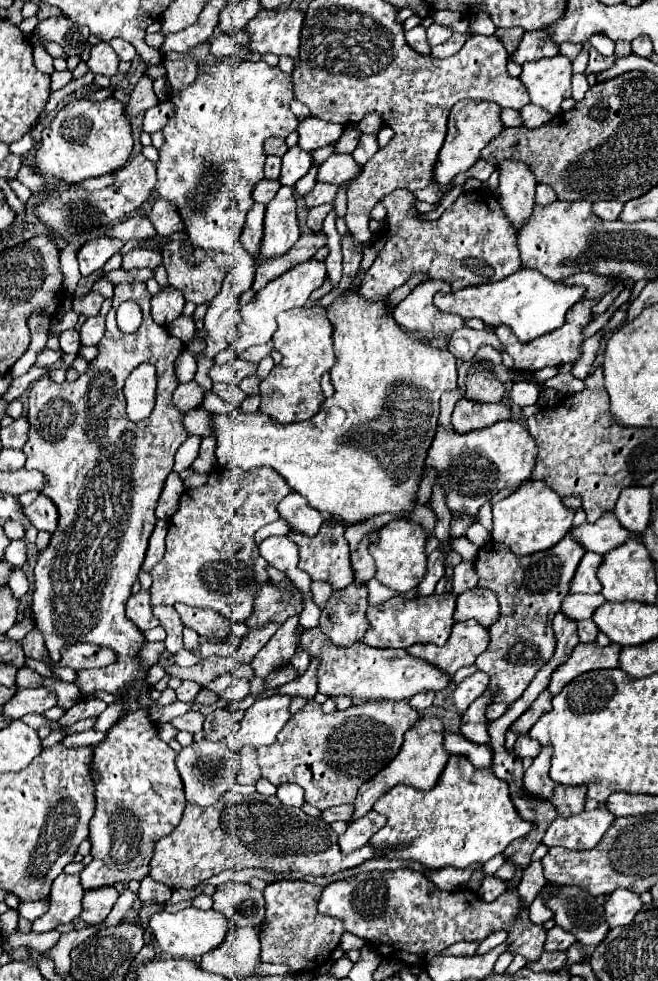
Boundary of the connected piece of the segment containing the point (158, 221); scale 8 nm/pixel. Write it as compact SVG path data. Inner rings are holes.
M159 198L157 204L153 206L149 220L153 222L159 236L173 236L175 232L183 230L183 220L181 220L175 204L171 204L169 200L163 200L163 198Z

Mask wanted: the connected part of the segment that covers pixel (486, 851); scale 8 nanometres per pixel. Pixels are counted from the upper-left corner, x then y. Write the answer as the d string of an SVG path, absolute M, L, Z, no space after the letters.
M451 756L447 768L443 770L439 782L431 790L417 790L405 784L395 786L391 792L387 792L383 798L379 798L373 806L375 812L387 816L387 824L375 832L369 840L369 844L375 846L375 850L381 850L385 858L403 858L403 860L417 860L423 866L431 870L439 870L445 866L453 868L467 868L473 862L485 864L495 854L501 854L513 840L525 836L535 824L523 820L515 804L509 796L509 786L503 784L493 772L479 772L469 760L463 760L463 756Z

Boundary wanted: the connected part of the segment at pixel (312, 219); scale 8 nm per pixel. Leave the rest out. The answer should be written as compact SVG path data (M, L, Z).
M323 204L319 208L311 208L307 212L307 226L313 230L313 232L321 232L321 226L323 226L323 220L325 216L333 210L333 204Z

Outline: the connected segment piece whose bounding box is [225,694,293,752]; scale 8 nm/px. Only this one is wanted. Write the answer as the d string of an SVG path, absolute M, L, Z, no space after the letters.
M269 694L261 696L247 712L241 724L241 730L235 736L227 736L229 748L239 752L243 746L269 746L275 742L279 730L289 720L289 704L293 696L287 694Z

